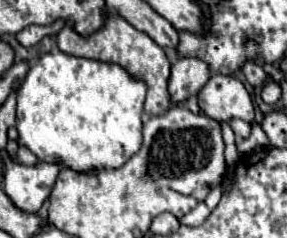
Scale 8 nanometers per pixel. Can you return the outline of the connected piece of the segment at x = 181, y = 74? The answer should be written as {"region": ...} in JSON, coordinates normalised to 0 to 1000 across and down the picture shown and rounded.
{"region":[[[617,248],[617,265],[596,282],[596,332],[589,332],[589,391],[610,433],[645,424],[659,399],[686,391],[735,324],[728,273],[707,248]]]}

